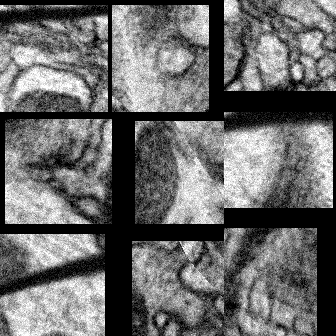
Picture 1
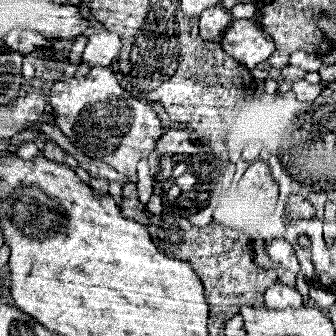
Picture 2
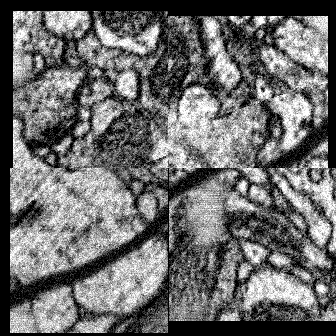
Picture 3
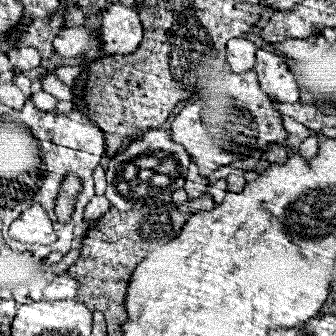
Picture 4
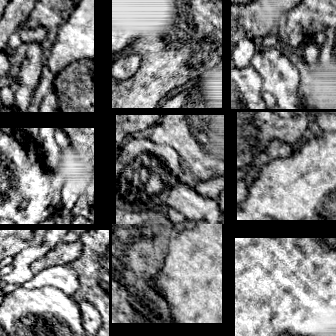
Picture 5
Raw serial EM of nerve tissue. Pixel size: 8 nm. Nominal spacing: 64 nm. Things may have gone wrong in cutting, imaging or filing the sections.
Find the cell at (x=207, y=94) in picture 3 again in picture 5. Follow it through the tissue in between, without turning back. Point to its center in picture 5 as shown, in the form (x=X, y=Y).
(x=123, y=68)

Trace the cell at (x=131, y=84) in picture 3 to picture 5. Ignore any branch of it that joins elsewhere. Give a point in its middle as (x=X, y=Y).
(x=243, y=52)

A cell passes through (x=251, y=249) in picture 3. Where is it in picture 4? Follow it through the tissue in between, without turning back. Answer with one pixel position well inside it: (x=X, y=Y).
(x=62, y=288)

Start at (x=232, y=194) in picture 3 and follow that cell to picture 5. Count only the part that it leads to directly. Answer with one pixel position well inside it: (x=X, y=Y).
(x=63, y=254)

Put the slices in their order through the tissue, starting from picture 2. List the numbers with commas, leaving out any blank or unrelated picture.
2, 4, 5, 1, 3

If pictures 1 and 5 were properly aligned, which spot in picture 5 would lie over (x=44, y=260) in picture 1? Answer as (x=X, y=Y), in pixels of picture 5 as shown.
(x=308, y=204)

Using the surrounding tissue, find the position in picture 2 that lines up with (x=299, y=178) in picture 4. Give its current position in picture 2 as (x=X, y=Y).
(x=40, y=174)

